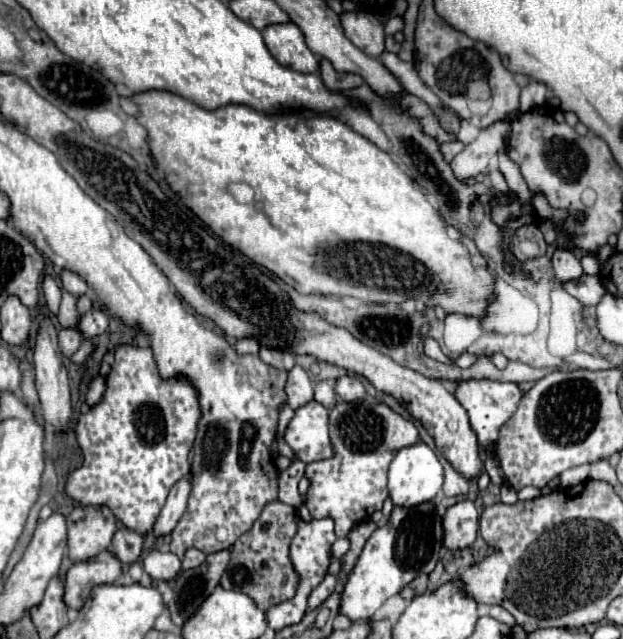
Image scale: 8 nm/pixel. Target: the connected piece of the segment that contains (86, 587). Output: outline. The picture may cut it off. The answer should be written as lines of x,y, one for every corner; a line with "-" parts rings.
109,550
87,562
73,564
65,576
65,606
79,610
95,586
113,584
119,576
121,564

